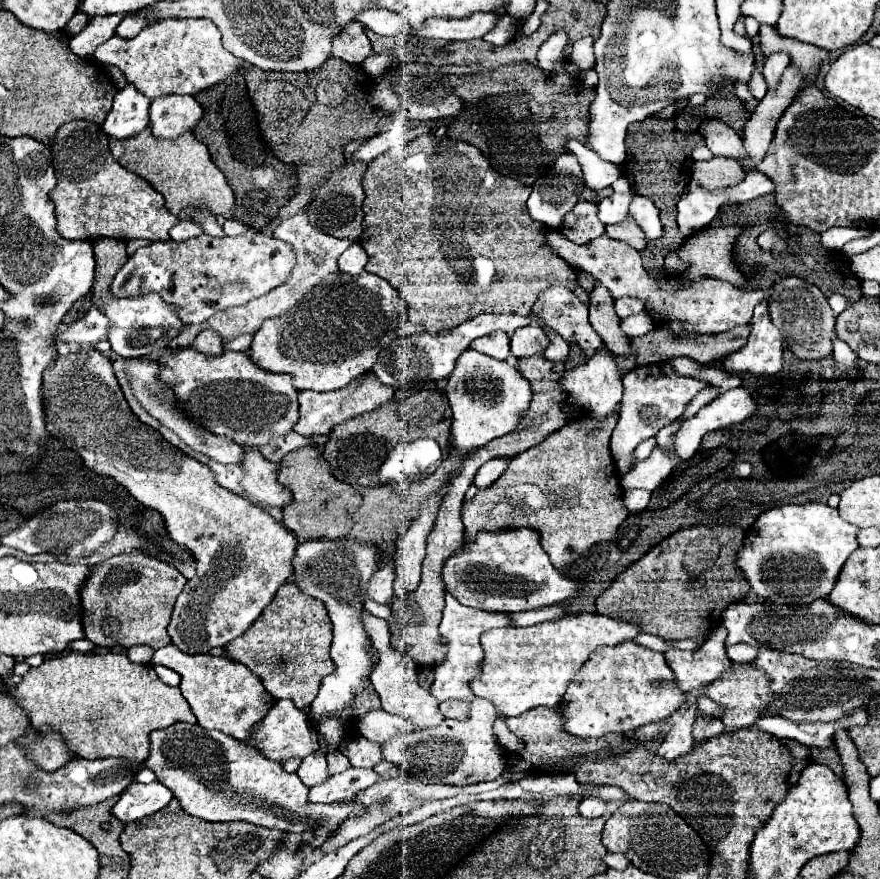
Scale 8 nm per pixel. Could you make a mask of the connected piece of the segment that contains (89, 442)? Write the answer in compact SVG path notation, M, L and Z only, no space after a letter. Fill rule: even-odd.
M90 348L56 358L52 364L52 378L44 380L44 410L46 428L54 438L72 446L90 470L116 480L116 484L124 486L140 504L158 510L172 540L194 554L196 576L186 582L168 624L172 644L186 654L204 654L210 648L222 648L244 634L272 602L276 590L286 584L288 576L292 576L292 556L298 546L296 536L250 500L220 486L206 464L186 456L182 450L166 442L160 432L144 426L144 422L128 410L112 364L100 352Z

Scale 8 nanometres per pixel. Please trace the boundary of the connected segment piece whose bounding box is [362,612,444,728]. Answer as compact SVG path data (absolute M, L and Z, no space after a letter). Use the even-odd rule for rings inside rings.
M364 614L362 618L366 632L378 652L378 666L370 676L370 682L374 686L374 690L378 692L380 700L382 700L382 708L390 714L402 716L414 724L418 724L418 728L432 728L436 726L440 720L444 720L444 716L438 710L438 700L430 694L430 690L422 688L416 682L416 662L408 660L404 654L396 652L394 648L390 648L388 638L390 638L390 630L388 630L388 622L382 618L376 618L372 614Z

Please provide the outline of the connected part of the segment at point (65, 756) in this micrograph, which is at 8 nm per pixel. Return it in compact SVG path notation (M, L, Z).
M38 732L38 742L32 744L32 746L26 746L24 738L20 738L16 744L22 746L28 756L32 760L36 760L36 764L46 770L46 772L54 772L58 770L60 766L64 766L66 762L70 762L74 756L72 752L68 752L68 746L66 742L58 736L58 732L50 732L50 734L42 734Z

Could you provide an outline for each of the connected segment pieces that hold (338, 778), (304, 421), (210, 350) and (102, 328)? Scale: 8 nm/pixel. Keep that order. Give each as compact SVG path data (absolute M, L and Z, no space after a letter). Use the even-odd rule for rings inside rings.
M348 768L342 774L330 776L320 786L309 789L308 800L314 804L332 804L350 800L356 792L376 784L380 776L370 768Z
M364 374L356 380L352 380L344 390L332 390L332 392L312 392L312 390L304 390L298 394L298 402L300 402L300 420L296 422L294 430L302 436L314 436L314 434L330 434L334 426L376 410L380 404L388 402L392 398L394 390L390 386L384 386L380 382L376 382L376 378L372 378L372 374Z
M206 328L200 332L200 336L196 336L194 344L192 344L196 350L204 352L204 354L222 354L222 338L218 336L216 330L212 328Z
M92 306L84 318L72 322L62 334L56 336L56 342L76 342L82 348L90 348L100 340L108 338L110 320L106 314L102 314L96 306Z

